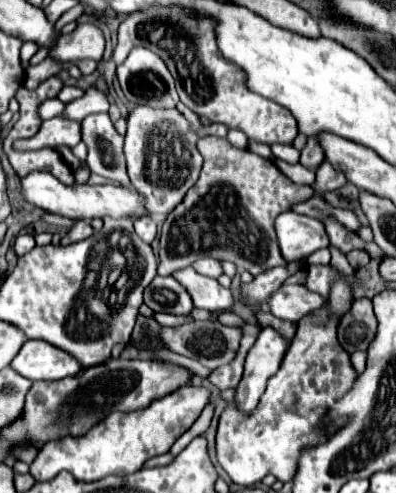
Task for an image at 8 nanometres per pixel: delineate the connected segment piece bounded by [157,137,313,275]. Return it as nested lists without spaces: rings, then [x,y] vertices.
[[[205,137],[197,143],[199,153],[203,155],[203,167],[199,181],[189,189],[185,199],[175,207],[173,213],[165,219],[161,227],[161,243],[159,243],[159,267],[157,275],[171,275],[177,269],[189,267],[193,261],[201,257],[213,257],[219,261],[231,261],[237,269],[245,269],[251,275],[259,275],[271,267],[287,265],[279,251],[277,235],[275,235],[275,219],[277,215],[291,211],[297,203],[313,197],[313,187],[297,185],[289,177],[285,177],[277,165],[249,149],[237,149],[227,139]]]

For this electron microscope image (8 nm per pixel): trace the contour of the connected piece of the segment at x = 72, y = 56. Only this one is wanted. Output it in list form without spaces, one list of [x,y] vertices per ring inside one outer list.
[[[83,23],[69,35],[59,35],[55,47],[49,51],[49,57],[55,63],[73,63],[83,59],[99,61],[105,49],[105,37],[99,27]]]

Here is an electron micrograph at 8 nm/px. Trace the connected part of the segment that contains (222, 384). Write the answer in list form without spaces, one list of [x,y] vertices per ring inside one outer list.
[[[245,333],[243,339],[241,339],[241,347],[235,355],[235,359],[229,363],[229,365],[223,365],[223,367],[217,367],[209,373],[207,381],[211,385],[215,385],[219,391],[225,391],[225,389],[235,389],[241,375],[243,375],[243,361],[245,361],[245,355],[249,351],[249,347],[255,343],[255,335],[249,335]]]

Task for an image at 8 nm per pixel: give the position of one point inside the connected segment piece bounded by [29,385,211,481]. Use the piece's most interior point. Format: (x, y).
(120, 445)

